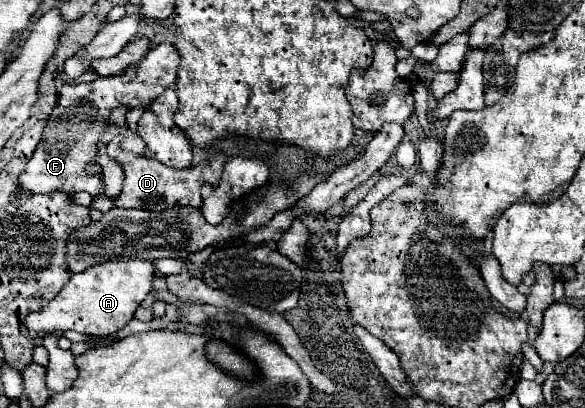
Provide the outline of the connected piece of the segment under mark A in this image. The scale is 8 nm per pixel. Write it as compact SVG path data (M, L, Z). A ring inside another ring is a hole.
M132 259L132 261L106 261L94 267L88 267L82 273L74 273L70 281L64 285L64 289L44 307L42 311L32 312L26 317L24 324L29 330L37 333L55 334L58 331L80 331L92 337L108 337L120 331L128 325L128 321L134 317L134 311L144 301L144 297L152 289L154 279L154 261L148 259Z

